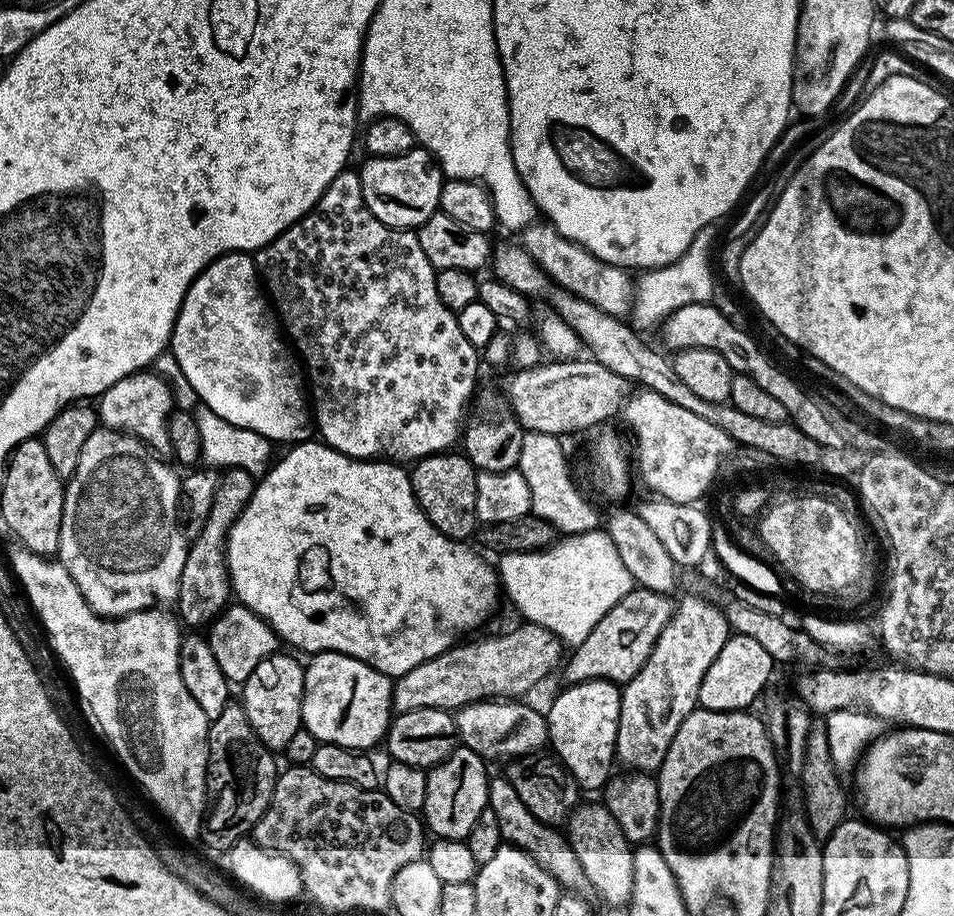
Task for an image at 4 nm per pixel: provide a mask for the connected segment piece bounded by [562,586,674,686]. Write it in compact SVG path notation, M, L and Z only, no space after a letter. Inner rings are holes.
M639 586L633 587L631 592L622 598L586 634L586 642L575 645L563 665L562 673L568 679L569 685L585 684L588 680L611 680L617 686L629 684L642 670L642 666L650 652L658 642L662 630L672 621L674 611L674 600L671 595L663 592L655 592L649 588ZM569 659L569 660L568 660ZM568 664L568 665L567 665Z

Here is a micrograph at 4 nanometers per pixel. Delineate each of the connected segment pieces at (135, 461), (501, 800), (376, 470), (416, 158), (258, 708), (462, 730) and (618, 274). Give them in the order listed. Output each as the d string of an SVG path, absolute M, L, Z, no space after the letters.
M97 426L94 434L86 438L86 446L82 446L78 470L66 481L58 559L99 616L129 616L132 612L171 605L176 599L189 541L178 515L181 477L176 476L177 469L168 463L137 436Z
M507 778L489 779L488 807L492 808L495 816L498 817L498 830L502 830L504 840L511 847L520 848L536 859L560 883L561 889L580 890L580 887L585 887L584 871L574 850L568 847L567 839L561 833L559 836L556 833L559 831L553 825L544 824L538 818L534 818L534 814L530 814L530 810L526 810L526 806L522 806L522 798L518 798L518 794L514 794L514 786L510 786Z
M296 442L291 445L292 448L280 461L277 459L275 463L269 467L268 471L263 476L259 477L254 494L250 498L250 502L242 510L242 514L234 522L234 526L230 526L228 531L228 577L232 583L232 596L235 597L239 603L244 607L250 609L254 614L258 614L269 626L271 626L277 636L285 645L293 644L296 648L301 648L302 651L308 652L307 654L315 654L317 652L341 652L347 656L353 656L358 658L362 662L366 662L374 670L378 670L382 674L386 674L389 678L395 678L406 674L410 670L414 670L414 666L422 666L422 662L426 662L430 658L438 658L442 653L448 651L453 647L467 632L472 632L475 628L480 628L488 620L488 615L496 608L496 599L502 596L502 585L500 578L495 567L492 568L479 556L481 553L477 551L475 547L467 548L469 545L462 540L452 540L448 536L443 536L434 525L430 522L430 518L426 518L426 514L418 506L416 501L416 495L412 489L412 478L407 471L404 472L399 463L389 462L384 458L373 458L371 460L356 460L353 456L344 456L341 452L336 452L333 448L329 448L327 444L323 442Z
M417 146L401 156L374 156L365 161L358 168L362 198L378 222L391 228L415 230L439 209L446 177L432 153L425 148Z
M284 650L276 651L268 656L246 678L242 685L244 697L242 703L246 710L246 718L250 718L250 726L254 726L254 734L267 748L283 750L286 742L290 742L299 728L302 727L302 694L304 693L303 663L299 664L292 656L287 656Z
M482 700L457 709L453 716L461 745L485 760L524 758L539 753L549 743L547 717L520 700Z
M537 222L524 229L522 246L532 255L534 262L547 274L553 284L598 306L610 316L624 318L631 313L634 280L629 269L619 268L610 262L602 262L547 222Z

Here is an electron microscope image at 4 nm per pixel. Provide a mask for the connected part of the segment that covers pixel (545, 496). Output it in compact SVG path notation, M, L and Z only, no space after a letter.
M525 432L523 436L522 453L516 468L530 487L531 513L549 521L557 533L564 536L597 531L600 526L598 514L574 485L562 444L559 437L548 434Z

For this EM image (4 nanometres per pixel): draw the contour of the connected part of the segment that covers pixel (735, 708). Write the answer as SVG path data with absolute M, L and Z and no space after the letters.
M729 635L726 646L722 646L718 658L710 662L710 670L702 678L699 707L715 712L743 712L751 709L752 703L760 696L760 691L772 676L774 662L770 654L754 638Z

